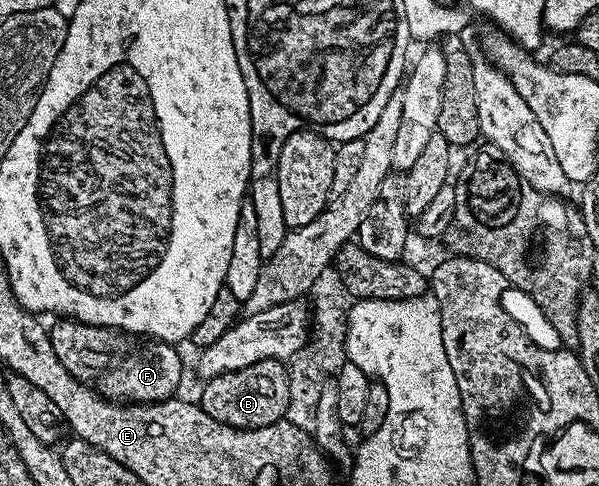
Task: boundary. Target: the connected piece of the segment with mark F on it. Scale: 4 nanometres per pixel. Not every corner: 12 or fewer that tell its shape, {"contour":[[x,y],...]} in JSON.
{"contour":[[70,316],[52,322],[69,376],[120,404],[163,402],[183,382],[167,340]]}

